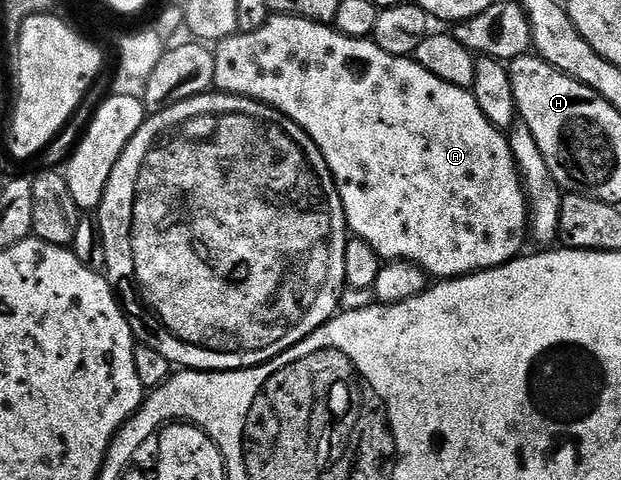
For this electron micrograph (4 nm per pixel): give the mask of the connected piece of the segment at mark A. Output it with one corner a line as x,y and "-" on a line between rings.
274,16
265,24
265,28
261,28
257,32
249,32
248,34
236,33
232,38
227,38
214,47
215,51
215,85
216,91
225,94
240,94
243,98
252,98
258,102
264,102
267,106
272,106
275,110
279,110
285,116
289,116
289,120
293,120
311,137
313,144
317,144
317,148
321,152
321,156
325,156
325,164
329,164
329,172
335,178
335,187
341,196
341,204
343,211
347,217
347,229
352,235
361,240
365,240
369,244
369,248
373,248
373,252
377,252
380,259
387,262
411,262
415,266
419,266
427,276
435,280
446,280
448,278
460,278
462,274
473,274
476,270
492,270
494,266
504,266
506,262
511,262
514,258
520,257
523,241
529,238
529,211
526,192
523,188
523,182
519,176
518,166
515,163
513,152
510,151
508,135
504,131
498,130
493,124
489,124
489,120
485,120
485,112
481,112
481,108
477,104
474,93
471,90
462,90
453,84
445,84
445,80
437,80
437,76
433,76
433,72
425,72
425,68
421,68
421,64
417,64
414,57
408,56
398,58
389,52
385,52
374,40
367,38
350,38
338,32
331,26
322,26
316,22
309,20
301,20
300,18
276,18

